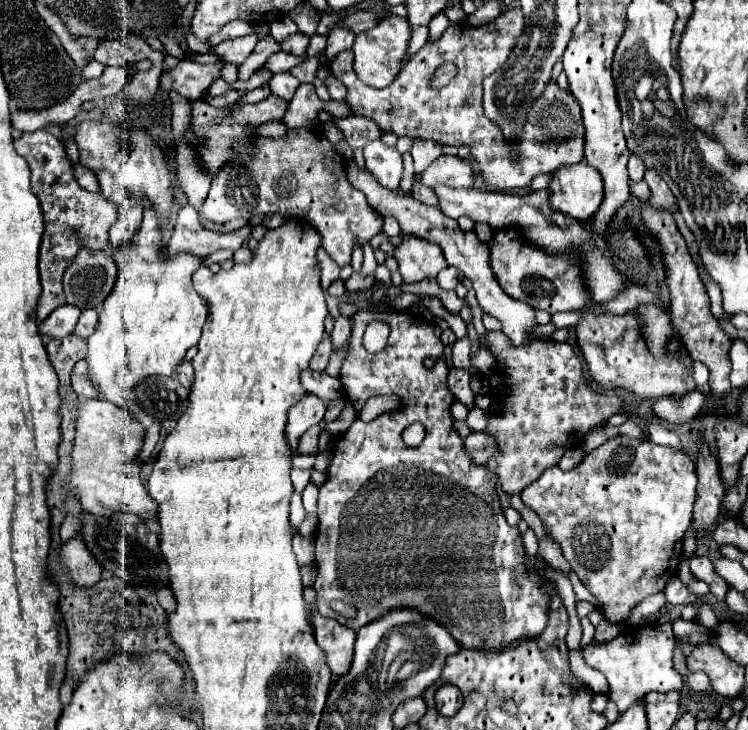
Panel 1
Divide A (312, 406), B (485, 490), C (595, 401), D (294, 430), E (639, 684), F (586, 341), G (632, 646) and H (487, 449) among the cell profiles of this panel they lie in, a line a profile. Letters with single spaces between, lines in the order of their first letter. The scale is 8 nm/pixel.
A D
B
C
E G
F
H

